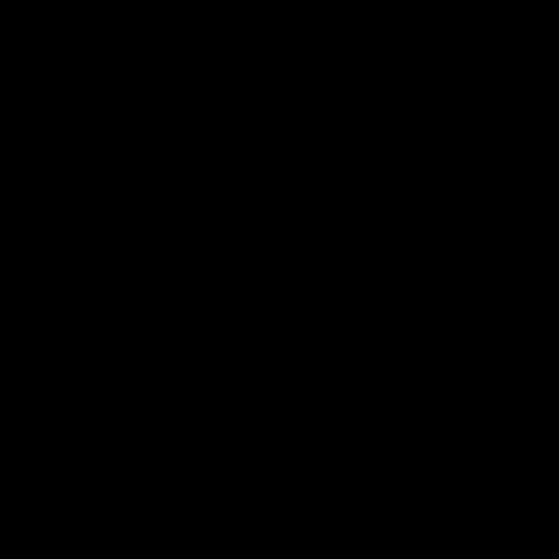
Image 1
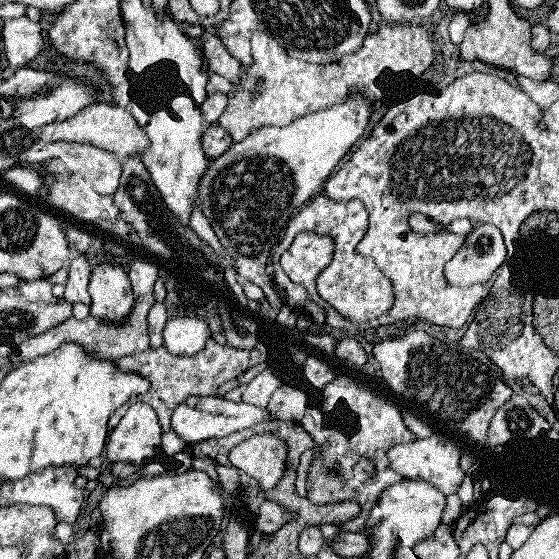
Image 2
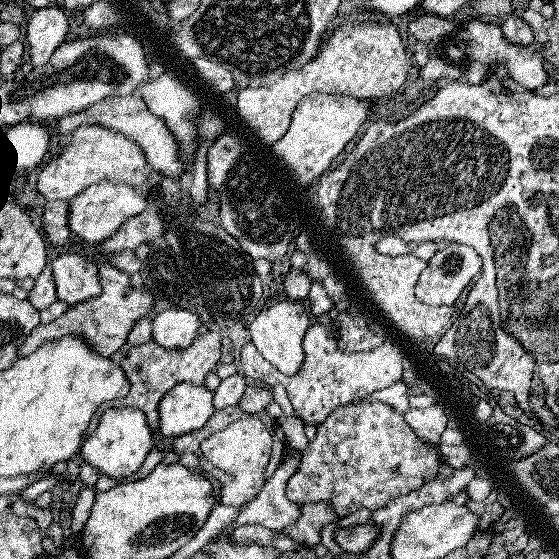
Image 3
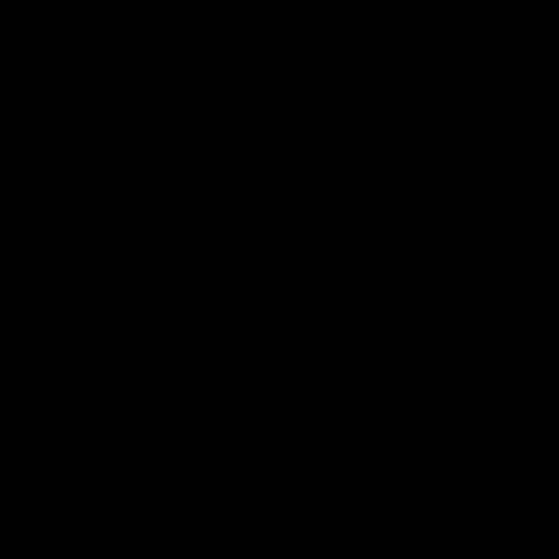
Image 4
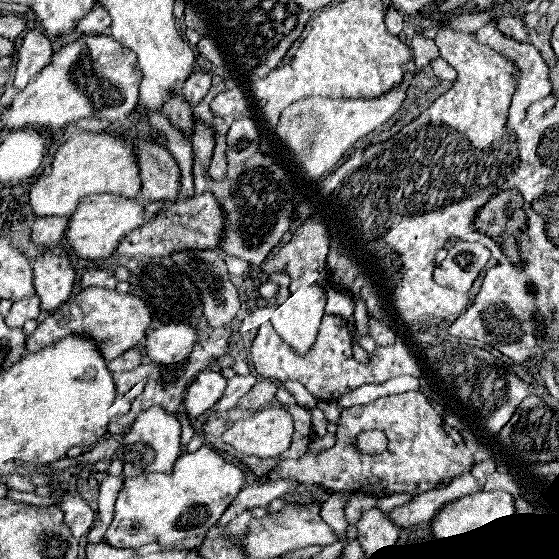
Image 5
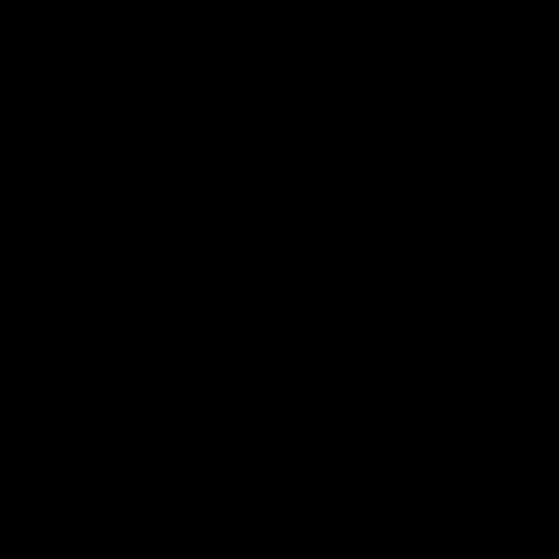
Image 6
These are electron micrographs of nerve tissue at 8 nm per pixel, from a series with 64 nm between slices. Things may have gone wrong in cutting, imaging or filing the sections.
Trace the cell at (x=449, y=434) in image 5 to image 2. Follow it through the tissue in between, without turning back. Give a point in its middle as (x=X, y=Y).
(x=367, y=403)

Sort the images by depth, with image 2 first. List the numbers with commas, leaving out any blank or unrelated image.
2, 3, 5

